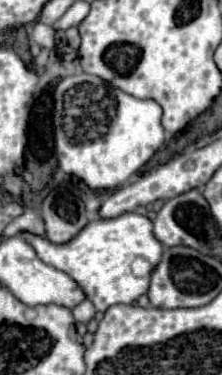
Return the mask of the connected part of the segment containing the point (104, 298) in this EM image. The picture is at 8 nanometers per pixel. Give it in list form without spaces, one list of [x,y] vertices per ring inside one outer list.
[[[128,212],[108,220],[96,218],[86,224],[76,238],[60,246],[52,244],[48,238],[40,238],[28,232],[24,232],[22,236],[32,244],[42,262],[66,272],[84,290],[96,312],[106,312],[114,304],[132,304],[142,294],[146,294],[148,278],[136,278],[130,270],[134,258],[148,260],[152,268],[156,268],[162,258],[162,244],[152,232],[152,220],[138,212]]]

